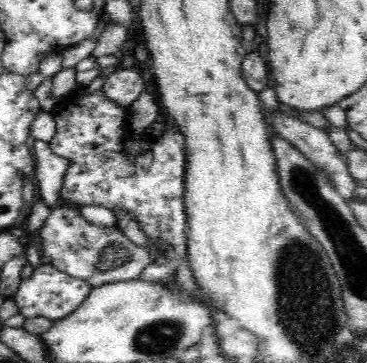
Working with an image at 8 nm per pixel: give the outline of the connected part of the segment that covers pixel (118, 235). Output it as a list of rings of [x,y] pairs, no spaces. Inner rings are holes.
[[[62,203],[51,208],[50,217],[39,232],[38,246],[41,255],[46,254],[49,257],[48,263],[51,266],[74,278],[81,278],[93,287],[111,282],[137,279],[142,270],[152,264],[154,259],[154,256],[145,246],[136,246],[122,233],[118,226],[101,228],[91,225],[83,218],[80,210]],[[112,244],[126,249],[130,258],[124,262],[124,266],[120,266],[116,270],[99,272],[97,265],[101,262],[101,255],[107,246],[112,246]]]

